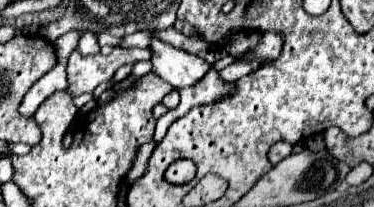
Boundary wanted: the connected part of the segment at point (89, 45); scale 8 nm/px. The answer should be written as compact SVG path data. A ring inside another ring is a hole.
M83 33L83 37L81 37L81 41L79 41L79 51L81 53L87 53L87 55L91 55L91 53L99 53L99 43L97 43L97 35L95 33Z

